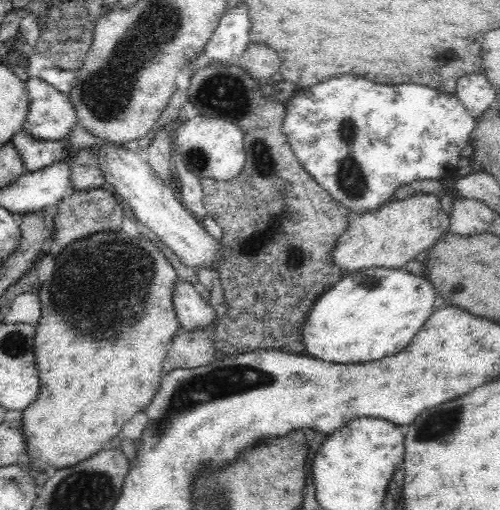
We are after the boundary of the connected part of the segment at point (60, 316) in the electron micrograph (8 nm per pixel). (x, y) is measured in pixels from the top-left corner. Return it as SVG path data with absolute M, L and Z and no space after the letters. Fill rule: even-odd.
M122 229L115 230L115 232L99 232L71 242L57 256L46 253L44 255L49 260L53 260L53 266L51 267L53 267L55 276L51 276L51 280L43 284L43 290L39 290L42 311L36 326L34 357L39 373L40 389L37 398L22 412L20 420L20 431L26 444L26 454L23 459L32 466L33 470L45 470L49 466L57 469L67 468L67 466L74 466L97 454L101 448L108 446L112 438L121 436L123 424L129 422L129 419L142 410L145 404L149 404L149 400L153 400L160 388L164 372L164 360L169 345L172 338L181 331L172 299L173 285L178 277L176 270L171 267L163 253L150 240L147 239L143 242L143 246L145 246L143 248L143 246L139 246L137 237L133 237L133 242L129 242L125 238L129 237Z

